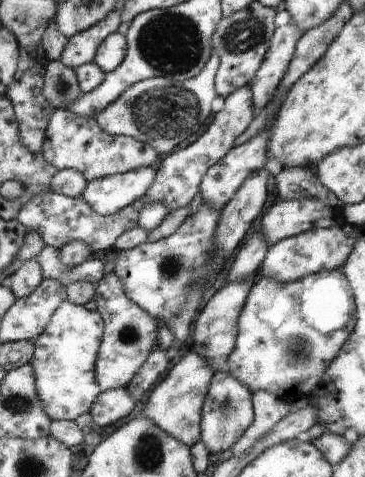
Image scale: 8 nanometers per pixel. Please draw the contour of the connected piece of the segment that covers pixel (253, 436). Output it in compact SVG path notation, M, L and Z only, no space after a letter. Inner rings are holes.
M253 392L254 403L254 422L245 433L241 440L235 442L231 448L234 456L243 456L251 450L251 446L263 438L273 425L279 420L283 420L288 415L291 403L281 400L271 392Z

